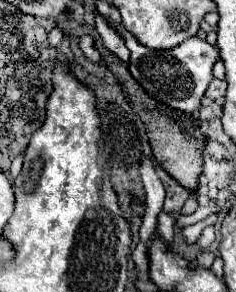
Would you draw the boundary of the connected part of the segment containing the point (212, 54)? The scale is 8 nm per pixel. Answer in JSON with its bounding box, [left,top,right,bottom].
[103,17,219,113]

